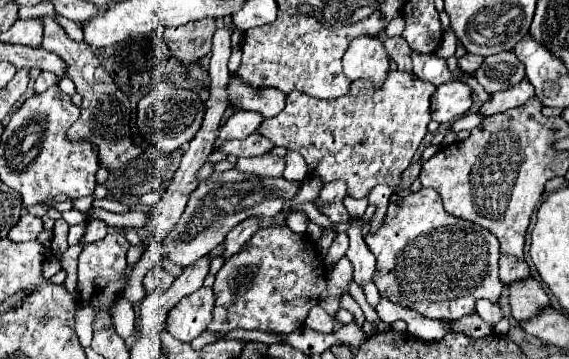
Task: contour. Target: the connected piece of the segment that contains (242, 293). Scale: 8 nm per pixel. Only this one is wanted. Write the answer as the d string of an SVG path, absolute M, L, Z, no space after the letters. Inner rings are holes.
M270 226L260 228L244 248L230 256L220 272L216 274L214 282L214 294L216 296L216 308L212 324L208 326L212 332L228 332L234 328L244 330L264 330L264 332L276 332L276 334L290 334L298 330L312 306L318 306L320 294L326 290L326 278L318 278L318 254L312 240L308 240L304 234L296 234L288 230L286 226ZM244 276L244 282L238 284L236 278Z

